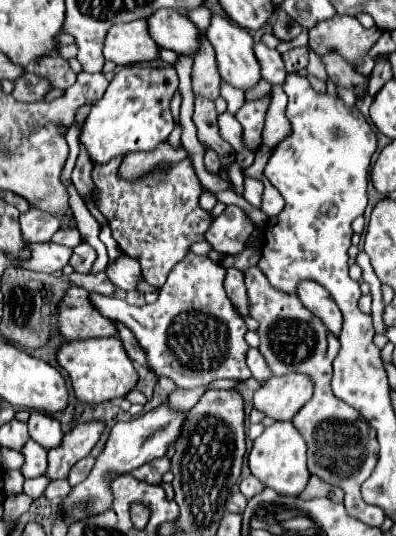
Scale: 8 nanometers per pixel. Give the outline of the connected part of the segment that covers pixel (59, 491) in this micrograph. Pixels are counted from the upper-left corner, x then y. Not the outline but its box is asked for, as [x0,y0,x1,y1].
[43,480,72,502]

